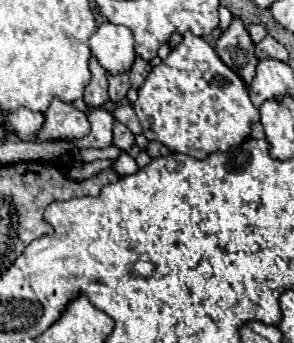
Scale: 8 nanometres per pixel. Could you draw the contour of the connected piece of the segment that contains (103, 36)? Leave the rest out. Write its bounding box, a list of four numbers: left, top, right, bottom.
[90,22,136,74]

